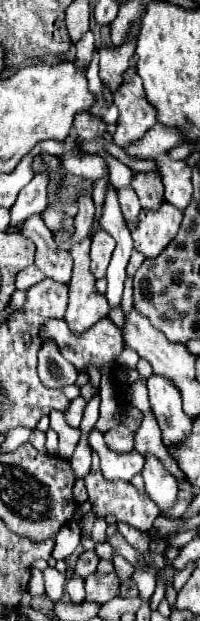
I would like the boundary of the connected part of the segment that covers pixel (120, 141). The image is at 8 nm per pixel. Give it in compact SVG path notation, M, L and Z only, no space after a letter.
M138 76L122 82L122 86L114 94L114 104L120 110L120 118L113 141L121 148L125 148L136 138L142 138L142 134L146 134L156 124L154 110L150 110L150 104L146 102L142 80Z

